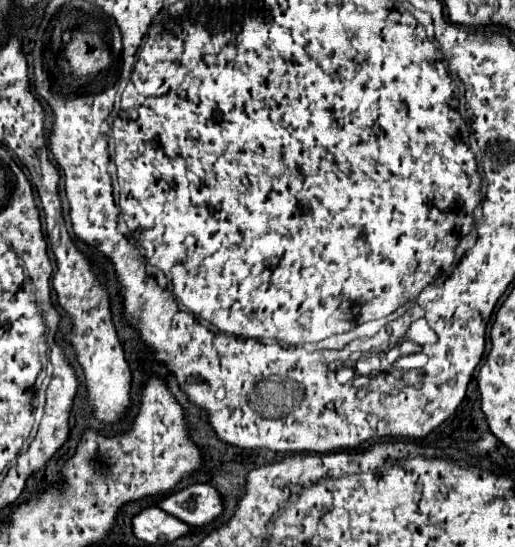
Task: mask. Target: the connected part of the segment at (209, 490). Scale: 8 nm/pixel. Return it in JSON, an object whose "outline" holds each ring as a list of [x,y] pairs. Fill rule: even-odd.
{"outline":[[[192,484],[178,492],[172,492],[156,502],[164,512],[176,516],[188,526],[204,526],[222,514],[222,500],[216,488],[210,484]]]}

